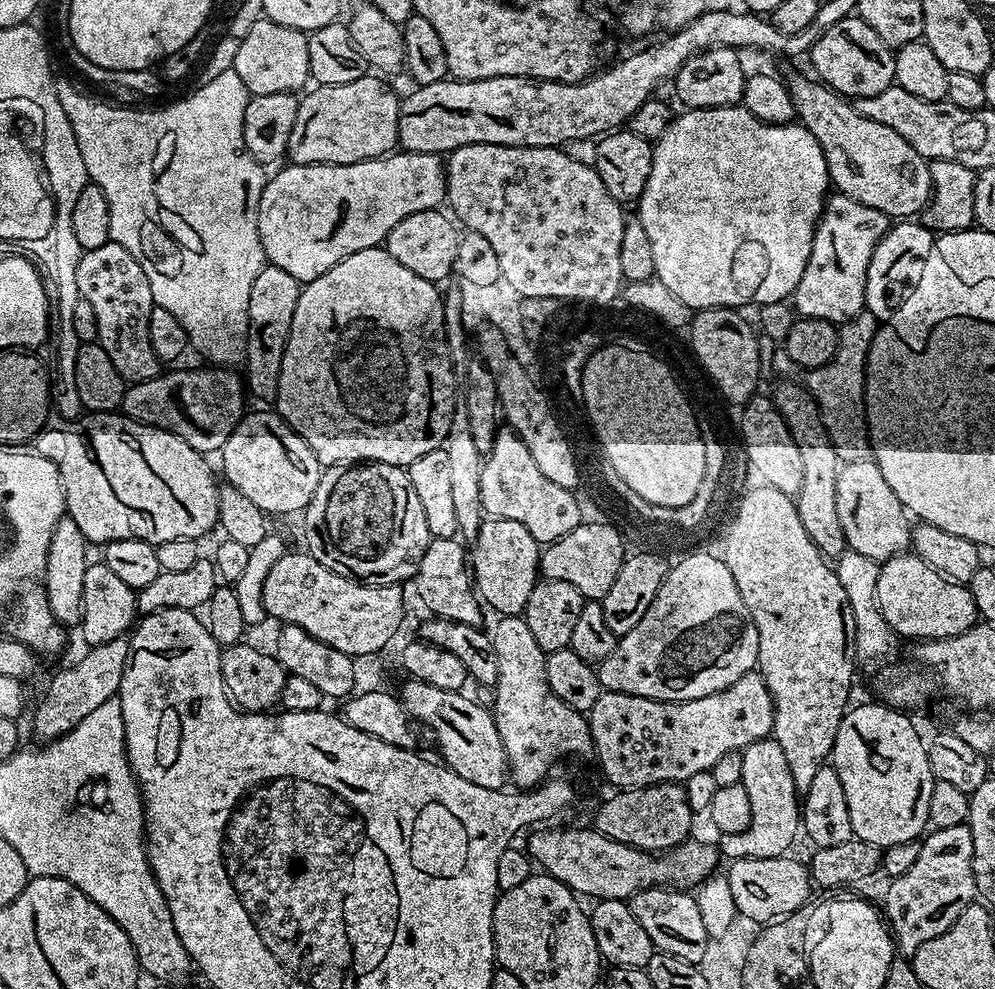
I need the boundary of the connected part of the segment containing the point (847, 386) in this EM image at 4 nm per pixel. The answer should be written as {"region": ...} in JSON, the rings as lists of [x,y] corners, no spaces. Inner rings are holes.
{"region":[[[867,310],[859,312],[854,319],[843,325],[838,332],[836,373],[832,376],[832,364],[823,364],[821,368],[811,369],[807,373],[807,387],[820,407],[820,417],[828,427],[828,436],[836,448],[837,456],[845,461],[859,460],[869,451],[870,429],[866,423],[866,405],[864,403],[864,378],[866,375],[866,357],[876,337],[878,321]]]}

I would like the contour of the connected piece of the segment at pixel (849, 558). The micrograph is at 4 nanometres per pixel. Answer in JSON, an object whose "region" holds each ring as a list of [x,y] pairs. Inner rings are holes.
{"region":[[[846,550],[834,562],[838,582],[842,582],[842,590],[846,590],[846,598],[850,602],[850,610],[854,614],[854,642],[856,643],[856,658],[861,665],[883,665],[896,652],[898,637],[892,631],[891,626],[882,618],[878,606],[878,574],[880,573],[881,561],[874,558],[866,558],[866,554]]]}

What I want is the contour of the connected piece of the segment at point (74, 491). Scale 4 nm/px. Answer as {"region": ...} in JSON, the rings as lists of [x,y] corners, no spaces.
{"region":[[[84,414],[79,418],[60,422],[57,428],[48,426],[41,431],[34,441],[34,451],[37,456],[44,456],[56,463],[56,469],[60,471],[60,481],[64,487],[64,506],[66,515],[74,522],[78,522],[78,530],[82,530],[89,545],[103,546],[115,540],[145,540],[147,544],[158,545],[162,542],[170,542],[170,538],[186,538],[187,540],[199,541],[213,527],[217,527],[220,515],[218,514],[218,498],[220,488],[212,477],[212,468],[208,465],[209,457],[205,453],[194,450],[190,442],[178,438],[178,434],[169,432],[167,428],[158,428],[151,424],[142,424],[138,420],[131,420],[123,414]]]}

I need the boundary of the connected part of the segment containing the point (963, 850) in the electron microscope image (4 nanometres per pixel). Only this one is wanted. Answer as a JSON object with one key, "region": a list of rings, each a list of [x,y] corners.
{"region":[[[967,824],[929,831],[923,837],[921,853],[913,866],[890,884],[884,900],[884,908],[888,911],[886,920],[899,955],[911,958],[922,942],[930,942],[930,938],[938,938],[938,934],[950,930],[954,918],[977,899],[974,838],[970,838]]]}

